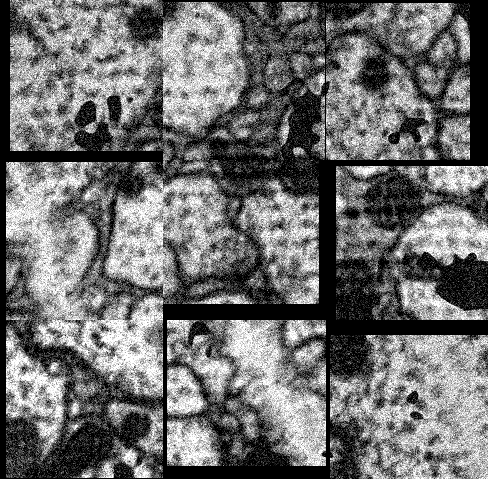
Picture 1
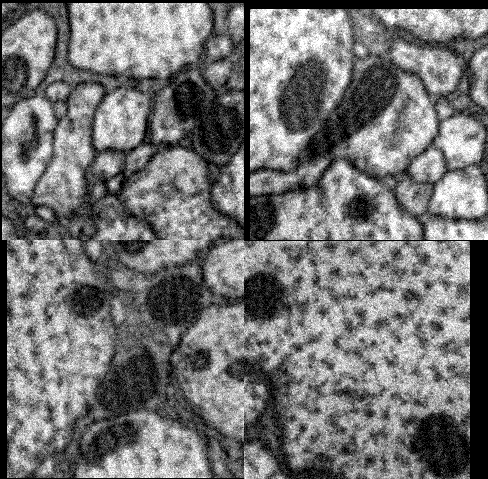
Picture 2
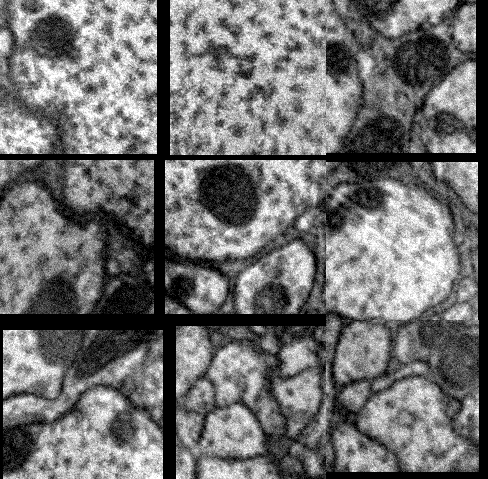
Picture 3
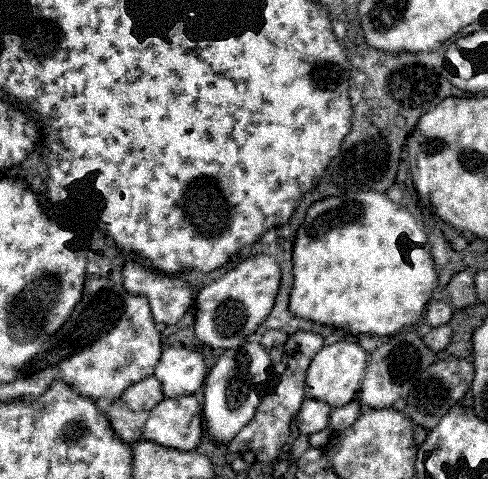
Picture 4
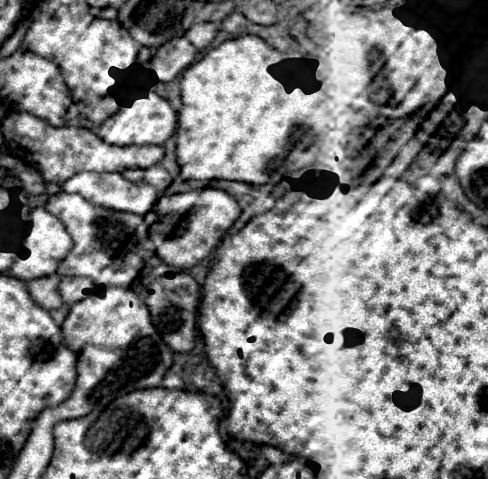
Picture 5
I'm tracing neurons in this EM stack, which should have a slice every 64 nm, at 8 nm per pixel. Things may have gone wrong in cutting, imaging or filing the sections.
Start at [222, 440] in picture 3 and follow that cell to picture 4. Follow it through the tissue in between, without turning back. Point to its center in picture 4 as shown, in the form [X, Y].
[176, 423]

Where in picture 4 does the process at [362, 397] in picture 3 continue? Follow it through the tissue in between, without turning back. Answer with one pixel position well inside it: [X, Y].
[316, 415]

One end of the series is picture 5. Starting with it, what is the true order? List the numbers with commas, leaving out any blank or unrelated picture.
5, 1, 3, 2, 4

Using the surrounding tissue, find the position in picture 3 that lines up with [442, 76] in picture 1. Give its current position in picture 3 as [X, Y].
[202, 423]

